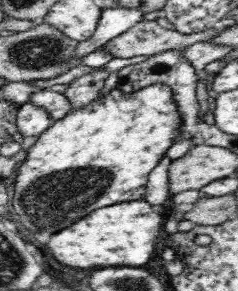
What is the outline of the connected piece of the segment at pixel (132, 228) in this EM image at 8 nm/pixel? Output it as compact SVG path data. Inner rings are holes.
M145 199L120 202L95 209L68 229L52 235L48 249L58 263L66 263L74 269L142 268L154 255L162 227L162 214L156 213Z

